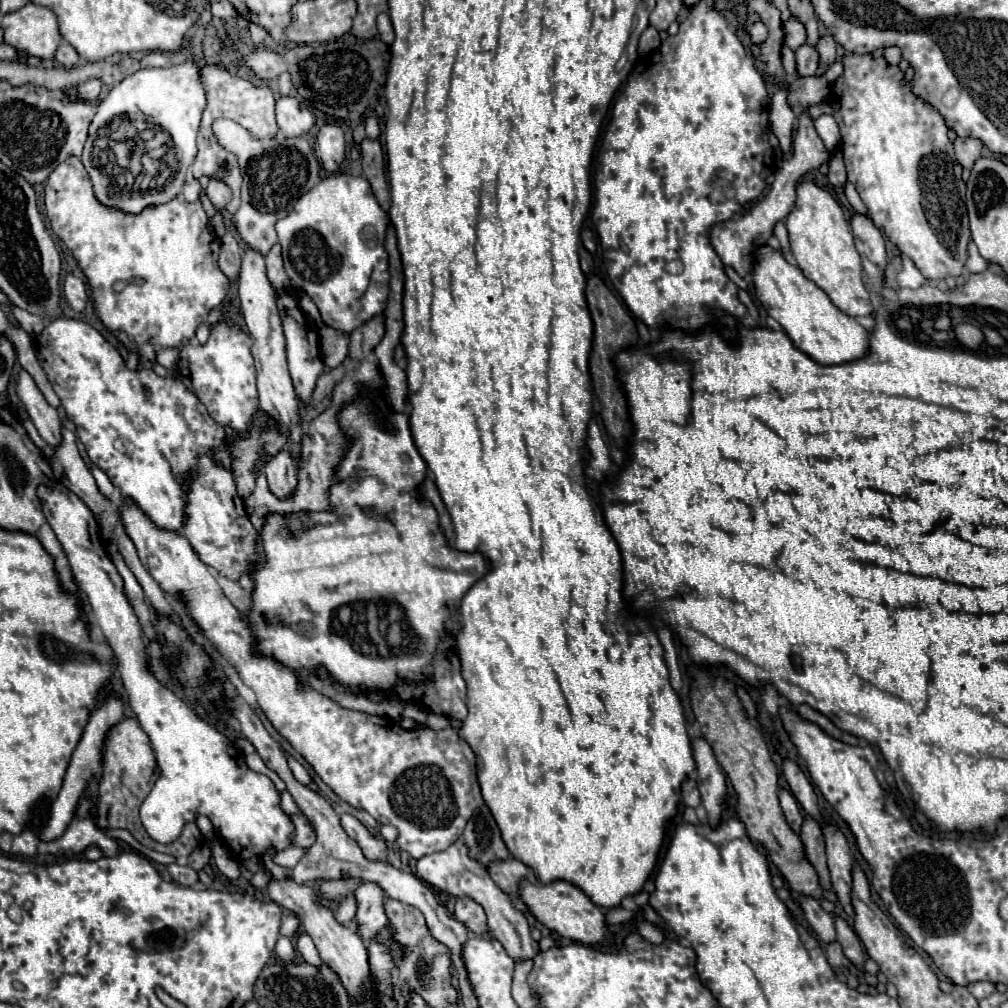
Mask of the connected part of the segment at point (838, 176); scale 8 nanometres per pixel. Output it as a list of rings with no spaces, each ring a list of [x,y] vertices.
[[[834,153],[830,157],[830,169],[828,169],[828,181],[834,185],[834,187],[844,187],[846,185],[846,169],[844,169],[844,161],[842,161],[842,155],[840,153]]]

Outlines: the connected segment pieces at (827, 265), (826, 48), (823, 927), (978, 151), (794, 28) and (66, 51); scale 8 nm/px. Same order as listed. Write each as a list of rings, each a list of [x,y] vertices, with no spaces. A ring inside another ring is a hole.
[[[800,183],[796,191],[798,199],[792,213],[786,217],[786,229],[792,255],[800,271],[816,283],[842,313],[850,317],[870,317],[874,307],[862,283],[862,261],[854,247],[850,223],[846,221],[840,205],[828,191],[814,183]]]
[[[824,35],[818,41],[818,53],[820,53],[820,63],[824,67],[830,67],[836,61],[836,41],[832,35]]]
[[[802,897],[800,907],[806,915],[806,921],[810,923],[810,927],[820,935],[820,939],[824,943],[832,943],[836,941],[836,931],[834,931],[834,919],[830,917],[830,913],[826,913],[820,907],[820,901],[812,899],[812,897]]]
[[[956,139],[954,141],[954,151],[956,151],[956,159],[964,169],[972,169],[972,165],[980,159],[982,155],[982,143],[976,139]]]
[[[792,17],[788,23],[784,23],[784,45],[796,51],[804,43],[806,43],[806,29],[804,25],[800,25],[800,21]]]
[[[66,41],[58,47],[54,59],[56,59],[60,65],[64,65],[64,67],[76,67],[76,65],[80,65],[80,57],[78,57],[76,49],[72,49],[72,45],[68,45]]]

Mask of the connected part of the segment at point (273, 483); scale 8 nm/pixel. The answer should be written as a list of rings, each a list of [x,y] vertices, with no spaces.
[[[280,451],[276,457],[266,457],[264,473],[268,479],[270,493],[276,495],[278,499],[288,499],[296,491],[298,473],[288,453]]]

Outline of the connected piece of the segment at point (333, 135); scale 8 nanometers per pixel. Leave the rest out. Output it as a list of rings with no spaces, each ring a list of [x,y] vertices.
[[[324,125],[316,137],[316,155],[328,173],[336,173],[344,161],[346,139],[338,125]]]

